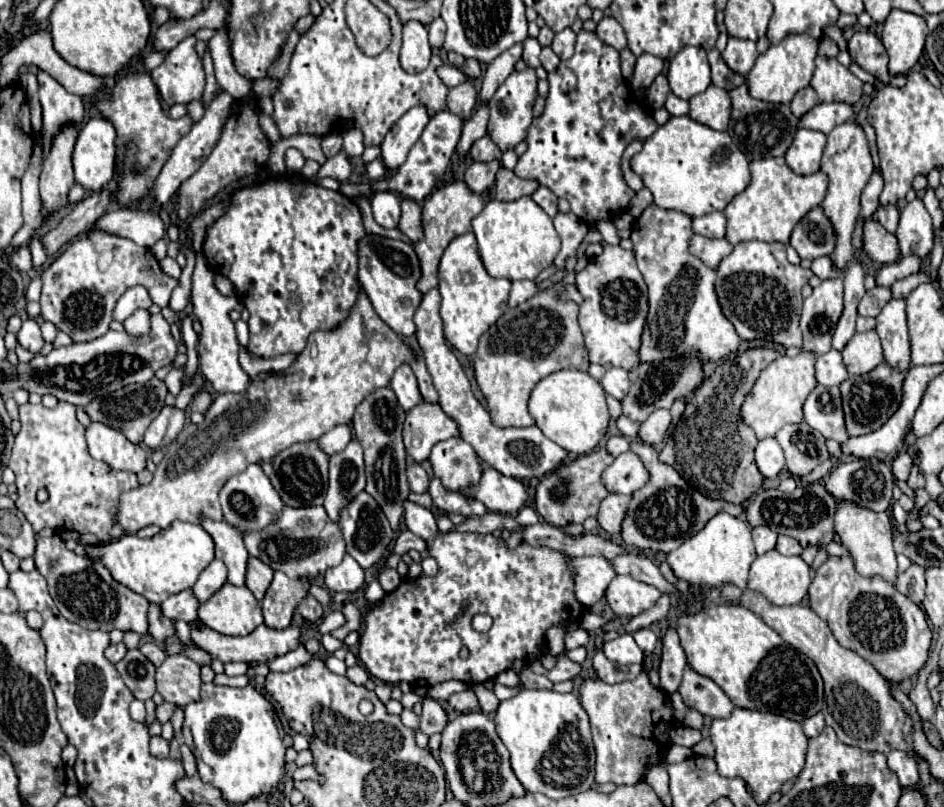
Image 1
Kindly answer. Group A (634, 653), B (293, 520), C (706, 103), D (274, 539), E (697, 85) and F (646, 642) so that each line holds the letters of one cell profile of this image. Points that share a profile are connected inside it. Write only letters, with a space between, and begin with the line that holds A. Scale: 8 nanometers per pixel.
A
B D
C
E
F

